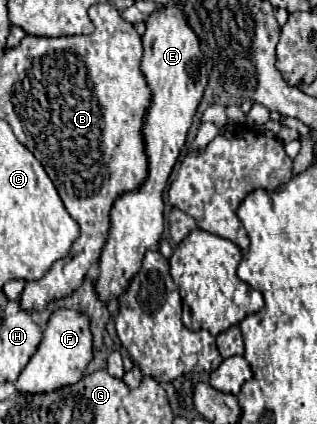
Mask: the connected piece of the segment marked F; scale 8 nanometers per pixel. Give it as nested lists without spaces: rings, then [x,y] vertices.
[[[56,309],[44,329],[38,351],[16,379],[20,393],[46,393],[64,385],[72,385],[82,379],[88,363],[94,357],[94,343],[90,331],[90,317],[82,309]]]

